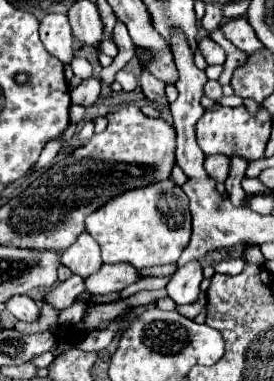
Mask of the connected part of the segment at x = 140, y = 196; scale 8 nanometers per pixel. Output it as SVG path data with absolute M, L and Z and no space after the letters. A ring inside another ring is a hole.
M171 179L145 189L133 189L93 211L85 219L85 231L99 243L103 263L129 263L137 269L177 263L189 245L189 199Z

